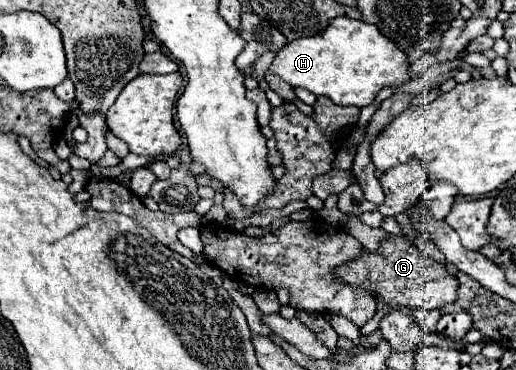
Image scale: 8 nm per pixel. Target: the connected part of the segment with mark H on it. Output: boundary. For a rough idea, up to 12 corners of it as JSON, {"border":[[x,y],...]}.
{"border":[[335,17],[269,71],[343,107],[409,79],[375,25]]}

